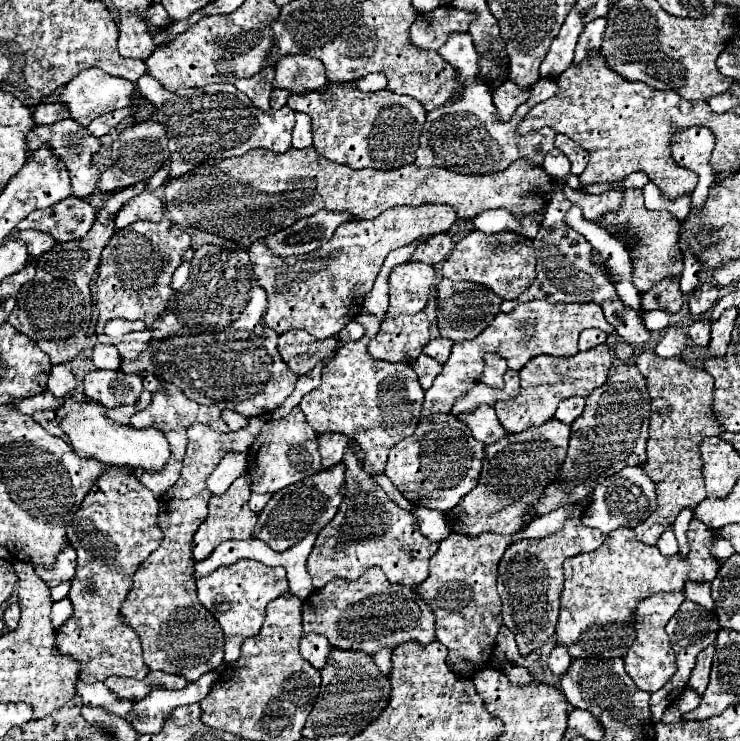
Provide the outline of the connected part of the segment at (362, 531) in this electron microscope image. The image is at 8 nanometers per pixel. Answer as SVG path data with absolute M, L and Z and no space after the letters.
M350 449L344 453L346 493L336 517L318 533L308 557L308 573L314 587L324 587L330 579L358 579L366 569L380 567L388 581L418 587L428 577L428 559L438 551L438 541L430 541L418 529L414 515L398 507L382 487L362 469Z

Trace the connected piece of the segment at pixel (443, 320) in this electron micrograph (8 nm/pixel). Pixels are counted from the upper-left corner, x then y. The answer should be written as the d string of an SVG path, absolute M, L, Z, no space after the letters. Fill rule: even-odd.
M442 279L438 285L438 327L440 335L448 337L452 341L464 341L476 337L480 331L484 331L494 317L498 315L502 297L498 297L494 291L490 291L484 285L476 283L454 283L450 279Z

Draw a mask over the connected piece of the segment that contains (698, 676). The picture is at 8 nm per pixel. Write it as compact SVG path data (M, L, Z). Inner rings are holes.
M708 645L704 651L700 651L698 659L696 659L696 667L690 675L688 685L692 689L696 689L700 695L704 693L706 685L708 685L708 675L710 675L710 663L712 663L712 655L714 655L714 645Z

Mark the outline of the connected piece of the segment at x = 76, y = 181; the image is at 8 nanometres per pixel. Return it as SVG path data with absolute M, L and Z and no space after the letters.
M64 119L64 121L58 121L54 125L48 125L48 127L34 127L28 133L28 153L34 151L36 147L40 147L42 143L48 143L56 151L56 155L60 155L66 161L68 171L70 171L70 179L72 179L72 189L74 189L76 197L88 197L97 188L100 172L92 164L92 155L98 151L100 139L92 137L86 131L86 127L82 127L74 119Z

